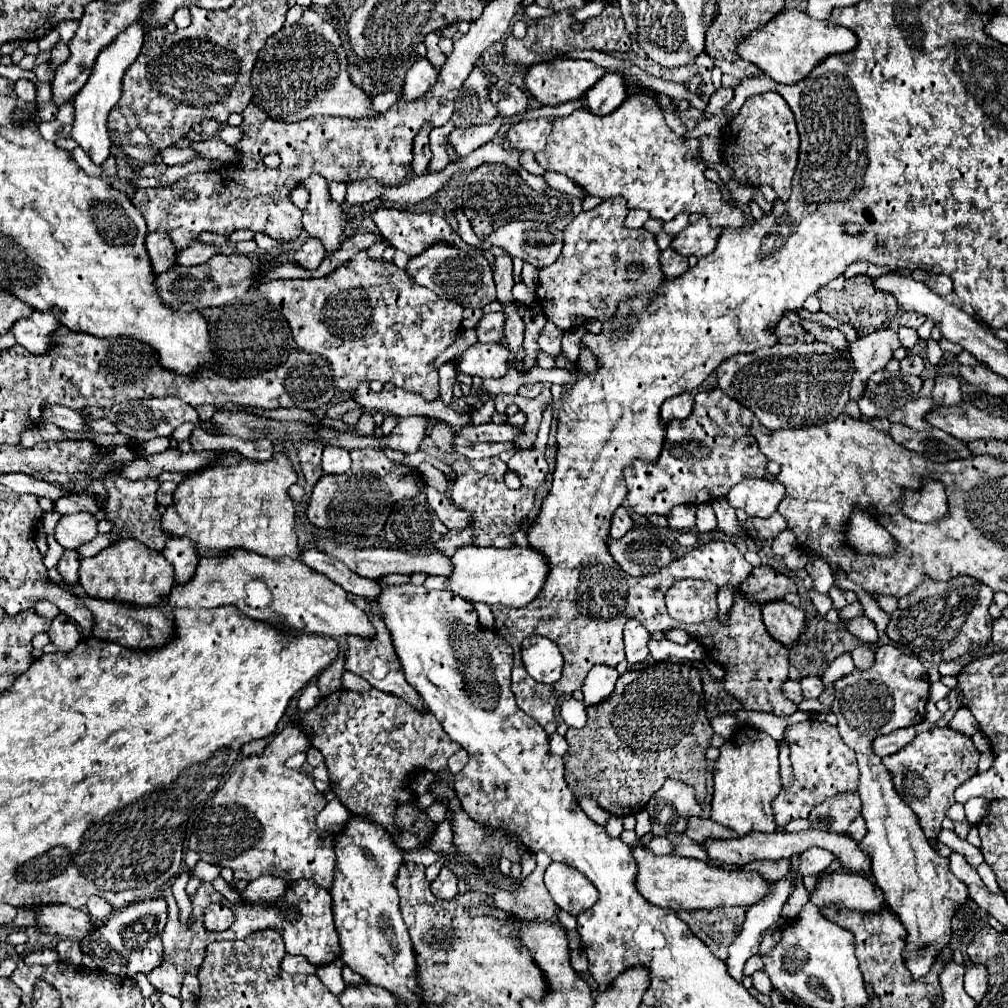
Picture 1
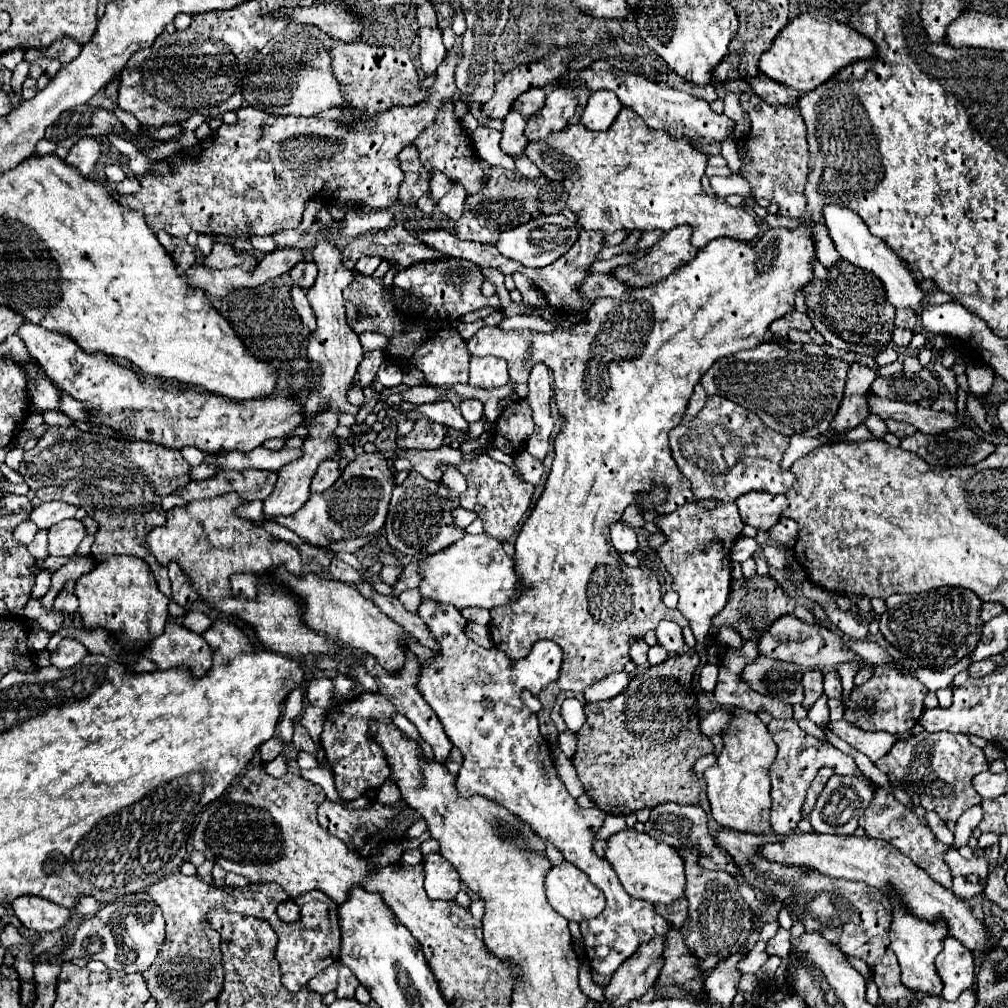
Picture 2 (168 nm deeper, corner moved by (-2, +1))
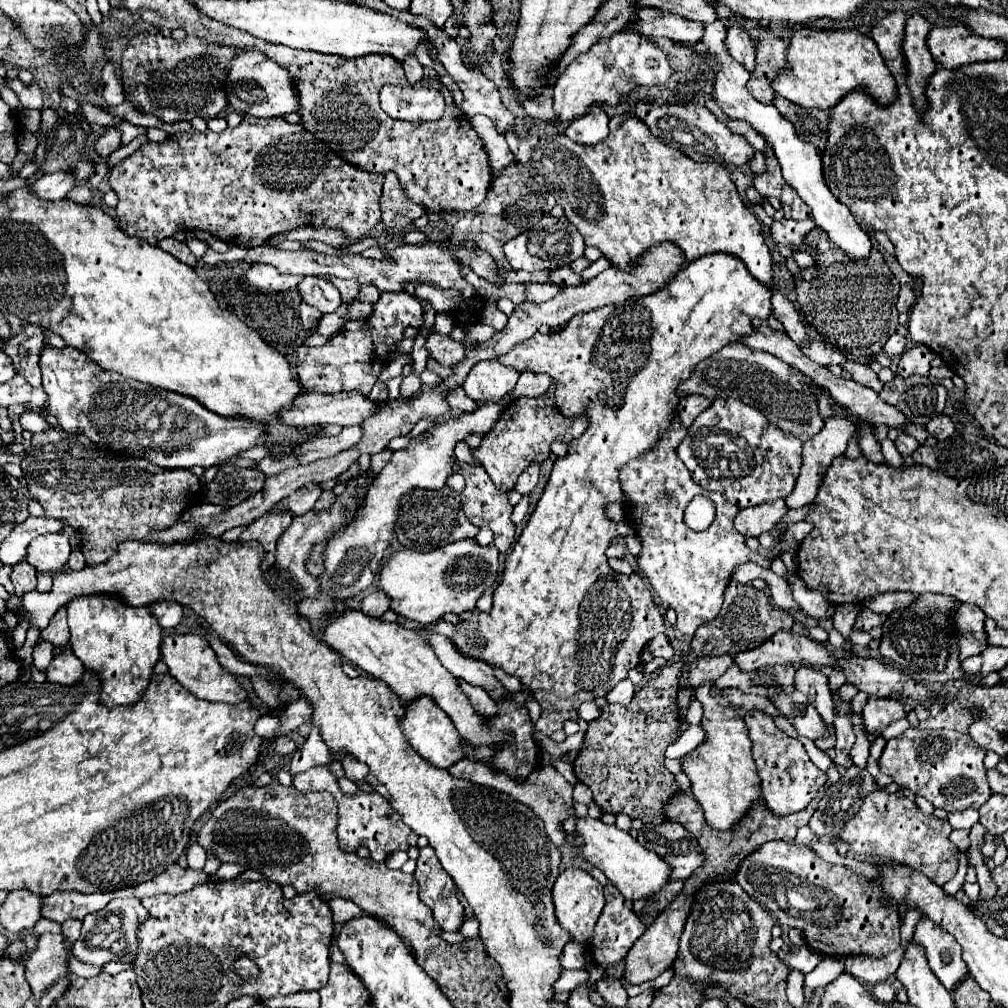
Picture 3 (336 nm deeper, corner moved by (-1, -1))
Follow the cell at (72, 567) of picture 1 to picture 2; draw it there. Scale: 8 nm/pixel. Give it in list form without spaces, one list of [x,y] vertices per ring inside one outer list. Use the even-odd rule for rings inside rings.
[[[66,582],[64,590],[58,594],[58,598],[54,600],[54,606],[52,606],[56,612],[62,612],[62,614],[76,614],[76,608],[78,608],[78,598],[74,596],[74,582]]]

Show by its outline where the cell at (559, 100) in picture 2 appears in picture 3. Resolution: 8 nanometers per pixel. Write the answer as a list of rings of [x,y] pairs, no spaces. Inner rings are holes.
[[[627,26],[621,32],[613,34],[609,40],[597,42],[589,52],[577,56],[577,60],[573,60],[569,68],[559,76],[553,86],[557,122],[567,122],[583,116],[587,106],[591,106],[593,102],[617,104],[621,94],[629,92],[633,86],[665,84],[671,74],[673,70],[665,52],[661,52],[655,44],[647,42],[637,32],[633,32],[631,26]]]

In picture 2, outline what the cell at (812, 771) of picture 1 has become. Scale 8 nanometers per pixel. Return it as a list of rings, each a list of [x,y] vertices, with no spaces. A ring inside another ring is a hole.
[[[772,720],[768,724],[770,736],[778,746],[776,758],[770,766],[770,782],[772,782],[772,830],[780,836],[790,834],[798,822],[802,820],[800,810],[806,800],[806,790],[810,782],[816,778],[818,770],[824,766],[834,768],[836,774],[860,774],[852,756],[840,752],[828,742],[820,742],[814,736],[808,736],[794,720]]]

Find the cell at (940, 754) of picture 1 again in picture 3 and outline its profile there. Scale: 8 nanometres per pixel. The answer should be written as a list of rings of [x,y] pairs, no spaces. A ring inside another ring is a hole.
[[[909,728],[899,738],[887,742],[883,756],[879,758],[879,770],[893,776],[899,786],[907,786],[917,796],[929,800],[935,808],[961,812],[967,808],[979,808],[991,796],[983,758],[985,750],[979,748],[969,734],[955,730],[929,732]]]

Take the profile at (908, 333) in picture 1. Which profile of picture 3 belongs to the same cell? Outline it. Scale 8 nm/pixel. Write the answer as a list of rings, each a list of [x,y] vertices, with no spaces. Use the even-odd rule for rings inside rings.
[[[895,332],[895,334],[885,342],[883,352],[889,354],[889,356],[899,356],[901,352],[905,352],[905,346],[907,346],[907,340],[905,340],[899,332]]]

